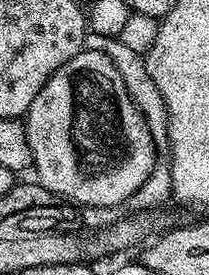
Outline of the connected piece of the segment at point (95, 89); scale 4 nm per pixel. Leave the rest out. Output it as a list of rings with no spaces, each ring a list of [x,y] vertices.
[[[83,49],[66,64],[62,64],[62,68],[58,68],[58,72],[46,80],[42,92],[34,96],[26,115],[26,125],[32,166],[40,185],[61,199],[81,202],[84,208],[117,208],[123,202],[125,205],[134,196],[134,192],[146,184],[146,176],[150,176],[158,160],[148,121],[130,100],[126,84],[122,84],[122,76],[118,76],[118,68],[110,56],[102,52]]]

